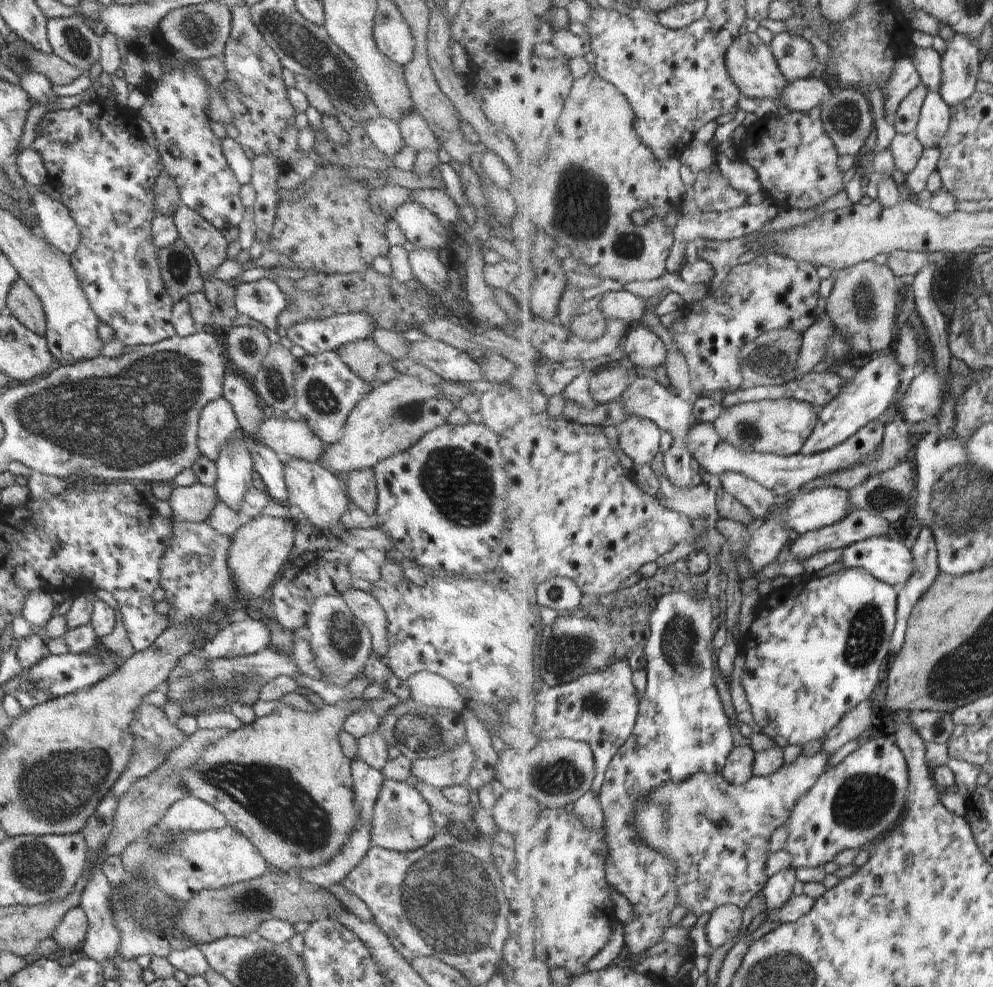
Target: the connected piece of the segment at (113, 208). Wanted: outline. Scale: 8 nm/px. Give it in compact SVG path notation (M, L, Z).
M95 97L91 103L80 104L78 107L73 107L70 110L48 111L44 114L41 122L39 122L40 130L36 138L32 142L30 148L34 149L42 157L43 163L47 168L50 178L61 180L60 184L64 186L66 192L64 196L68 201L65 202L66 208L69 208L72 218L79 226L81 234L80 246L74 254L68 256L72 268L78 275L82 290L85 292L86 298L89 300L90 306L98 315L98 318L108 326L112 327L116 339L123 343L126 347L140 347L142 345L150 346L154 343L159 343L164 339L172 338L177 334L174 325L172 324L172 307L175 305L175 300L169 295L166 290L159 266L160 247L154 244L151 233L151 220L155 215L155 196L154 187L157 182L157 176L163 168L163 162L158 154L157 147L150 145L144 140L141 130L138 128L135 117L123 112L123 108L117 104L115 100L99 99Z

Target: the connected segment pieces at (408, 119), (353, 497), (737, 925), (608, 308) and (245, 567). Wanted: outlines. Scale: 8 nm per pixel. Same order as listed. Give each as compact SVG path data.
M415 108L398 123L398 128L406 146L414 148L417 153L438 153L441 149L441 144L430 130L425 118Z
M368 468L350 471L346 476L351 508L361 508L374 516L377 505L375 474Z
M724 905L717 908L706 926L707 940L712 949L720 948L728 940L738 936L742 924L744 924L744 909L740 906Z
M608 291L603 294L601 308L604 316L609 320L620 319L627 322L642 322L646 312L648 300L644 297L636 296L629 291Z
M262 515L250 518L231 538L227 563L235 576L239 597L250 606L254 598L267 597L278 572L291 556L294 546L294 519Z

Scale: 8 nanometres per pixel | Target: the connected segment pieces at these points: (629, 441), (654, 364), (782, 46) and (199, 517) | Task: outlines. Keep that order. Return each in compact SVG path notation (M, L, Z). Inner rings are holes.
M628 417L618 425L622 450L638 465L651 465L661 452L663 430L655 420Z
M645 325L630 331L623 347L628 354L626 362L636 366L642 364L644 367L658 368L664 366L668 358L668 347L664 339Z
M794 33L775 35L771 48L777 56L782 72L790 82L812 77L815 66L818 66L818 56L812 44L805 38Z
M198 482L189 487L173 486L169 501L179 519L204 523L217 505L217 490Z

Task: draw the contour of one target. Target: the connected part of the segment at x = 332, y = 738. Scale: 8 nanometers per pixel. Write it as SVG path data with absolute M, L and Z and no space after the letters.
M390 693L378 700L355 697L336 705L325 704L316 713L307 713L287 706L282 699L278 700L273 711L261 711L250 724L229 731L210 743L199 759L181 772L183 791L186 796L207 802L222 812L227 824L241 832L268 863L283 870L284 874L290 869L305 869L328 862L339 851L356 819L359 819L353 801L351 760L342 753L338 732L343 730L346 717L362 705L372 707L381 720L396 703L400 703L400 699Z

